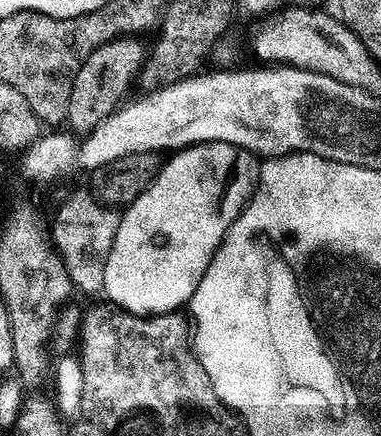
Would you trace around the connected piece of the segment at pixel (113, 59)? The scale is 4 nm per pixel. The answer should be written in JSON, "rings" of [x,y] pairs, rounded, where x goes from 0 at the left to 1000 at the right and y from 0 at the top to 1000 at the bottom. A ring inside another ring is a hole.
{"rings":[[[315,85],[310,92],[291,92],[255,110],[215,147],[213,161],[194,179],[192,197],[184,206],[181,243],[176,245],[176,284],[178,291],[207,307],[226,307],[241,300],[276,268],[291,264],[320,232],[318,220],[336,202],[344,179],[357,177],[367,163],[381,133],[381,110],[352,85]]]}

